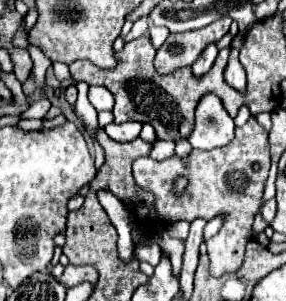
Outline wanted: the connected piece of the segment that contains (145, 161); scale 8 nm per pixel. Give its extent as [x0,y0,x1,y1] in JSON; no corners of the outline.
[134,116,270,276]

